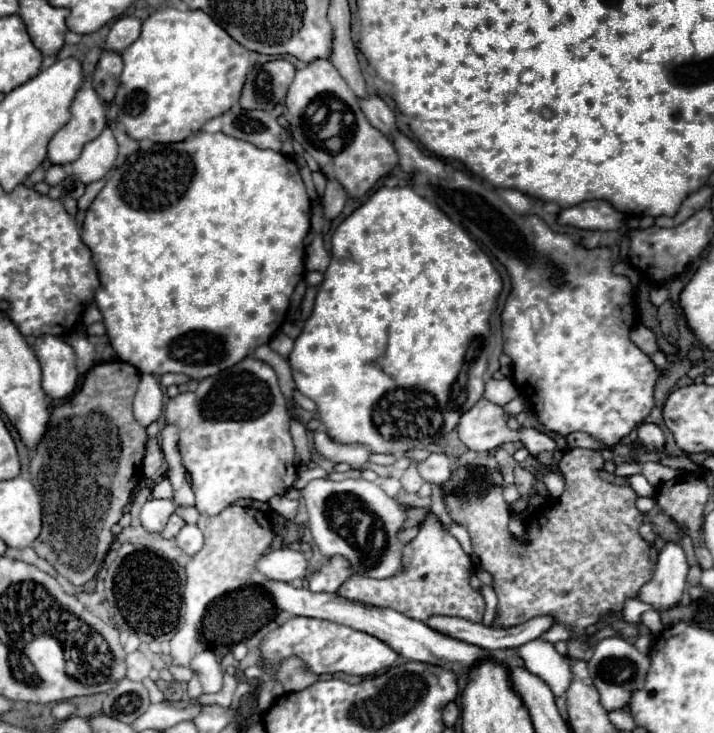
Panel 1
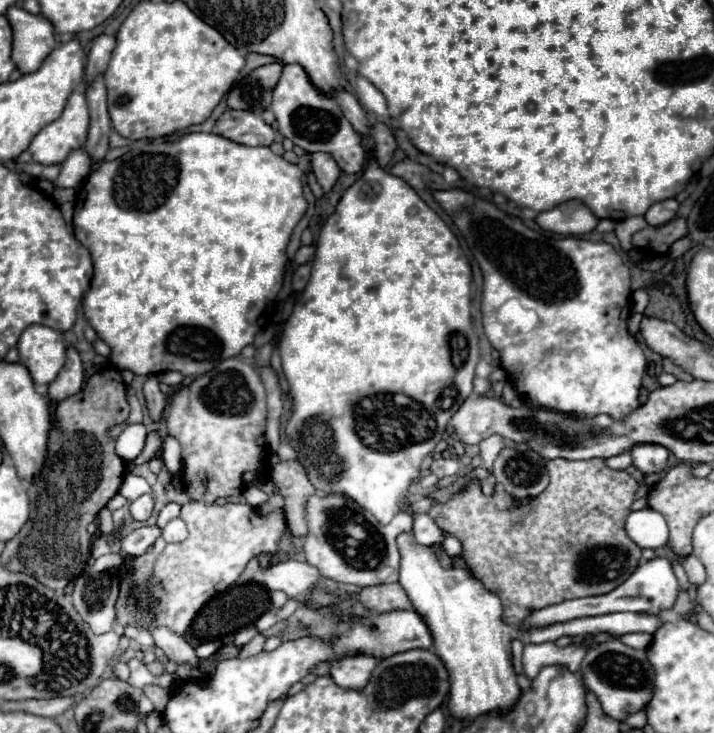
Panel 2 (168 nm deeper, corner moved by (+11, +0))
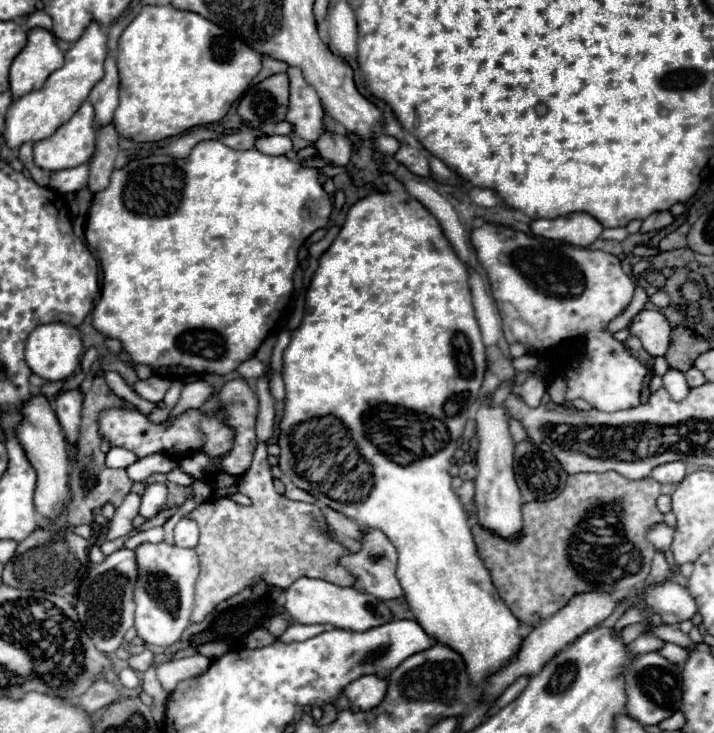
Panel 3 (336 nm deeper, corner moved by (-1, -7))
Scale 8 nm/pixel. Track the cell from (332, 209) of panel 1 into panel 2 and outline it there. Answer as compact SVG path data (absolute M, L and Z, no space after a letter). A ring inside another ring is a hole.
M312 153L312 167L314 167L314 175L316 175L318 183L322 185L322 189L330 191L340 175L340 169L338 169L336 161L332 159L332 155Z

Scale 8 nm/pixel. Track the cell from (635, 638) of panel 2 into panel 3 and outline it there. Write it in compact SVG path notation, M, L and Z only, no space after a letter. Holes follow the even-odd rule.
M666 642L658 652L660 652L660 654L664 654L664 658L668 658L668 660L670 660L670 662L674 662L674 664L680 664L680 662L684 662L684 660L686 660L686 652L684 652L680 646L670 644L670 642Z

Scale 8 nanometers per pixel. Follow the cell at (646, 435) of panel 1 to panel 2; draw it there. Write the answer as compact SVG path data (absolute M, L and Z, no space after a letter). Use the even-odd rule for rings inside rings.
M640 445L640 447L634 447L630 453L634 459L634 467L640 469L644 475L662 473L666 469L668 455L670 455L668 449L660 445Z

